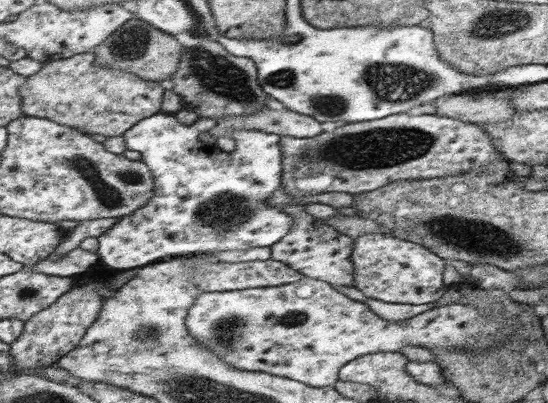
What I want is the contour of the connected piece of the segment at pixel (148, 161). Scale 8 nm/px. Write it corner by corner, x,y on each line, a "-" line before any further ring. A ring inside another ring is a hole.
161,111
157,112
151,117
145,118
129,128
129,131
123,133
125,145
127,150
135,150
141,155
140,161
149,167
153,173
153,196
147,200
147,204
141,206
138,210
131,212
119,218
113,226
109,227
106,232
101,233
99,236
100,245
96,253
99,253
99,259
104,264
107,264
112,269
112,272
125,271
135,267
143,267
149,264
156,264
165,260
171,260
177,257
186,257
199,255
201,253
215,253
215,251
237,251
237,249
254,249
257,247
270,248
273,244
277,243
281,238
289,235
293,229
293,217
289,217
287,213
283,213
280,207
269,204
269,197
274,197
275,193
281,187
281,174
283,174
281,166
281,149
279,149
279,138
274,133
265,133
257,131
257,129
237,129
229,133
235,141
236,148
232,152
219,151
219,147
213,147
213,144
201,143
197,137
201,131
209,131
215,125
214,119
209,117
201,117
191,125
181,125
175,115
161,115

